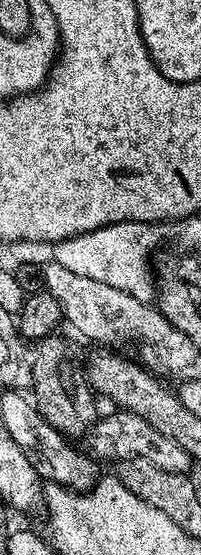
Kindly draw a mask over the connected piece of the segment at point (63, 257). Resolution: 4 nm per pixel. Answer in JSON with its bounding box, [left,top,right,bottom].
[51,222,169,303]

